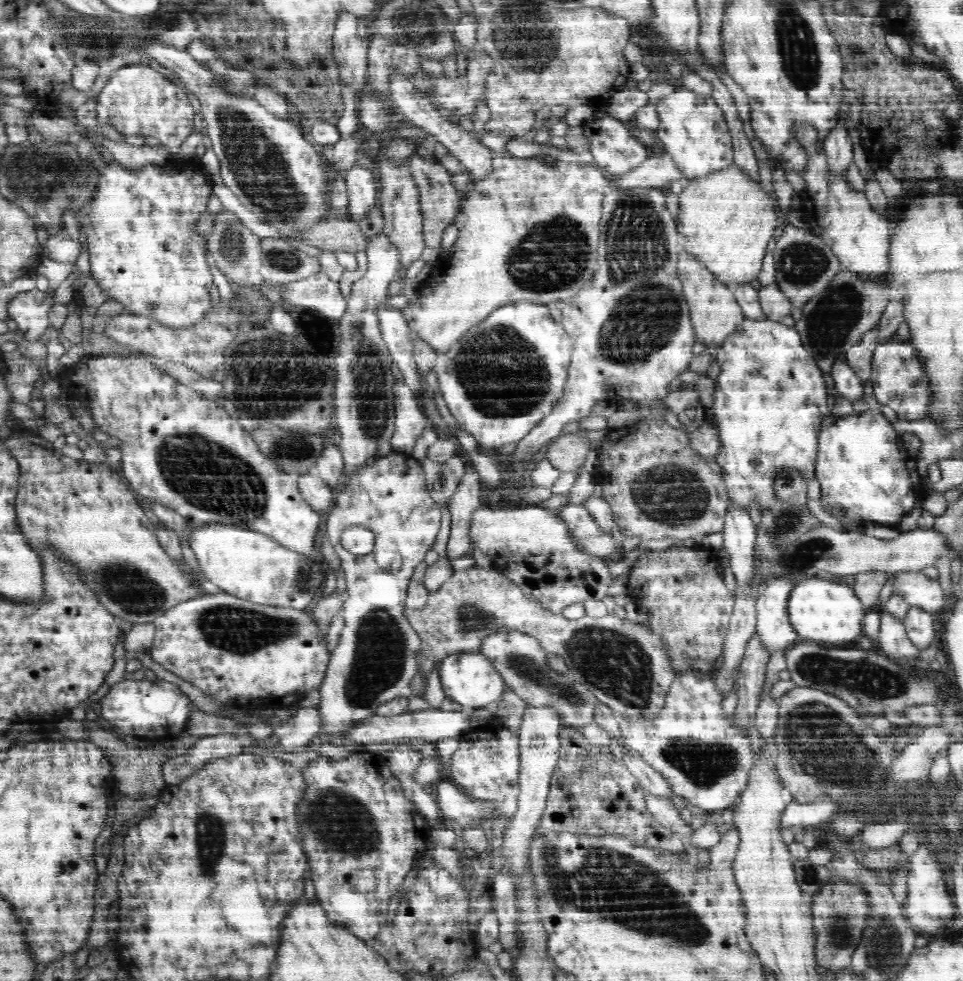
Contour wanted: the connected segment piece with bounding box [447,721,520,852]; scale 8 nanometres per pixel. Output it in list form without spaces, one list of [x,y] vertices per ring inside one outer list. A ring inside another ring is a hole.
[[[493,721],[478,728],[472,728],[458,738],[458,752],[452,755],[447,779],[454,782],[466,795],[494,805],[497,815],[487,824],[490,851],[498,852],[506,824],[518,812],[519,789],[519,737],[507,726]]]

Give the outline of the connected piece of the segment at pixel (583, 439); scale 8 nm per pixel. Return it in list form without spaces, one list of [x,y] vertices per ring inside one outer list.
[[[582,432],[563,433],[555,437],[541,455],[559,471],[572,472],[583,466],[591,446],[590,440]]]

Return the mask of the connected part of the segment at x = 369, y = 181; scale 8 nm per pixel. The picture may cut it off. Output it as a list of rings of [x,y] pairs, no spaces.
[[[356,164],[349,168],[345,174],[349,203],[347,214],[354,222],[360,222],[364,218],[366,210],[372,210],[376,206],[380,187],[372,171]]]

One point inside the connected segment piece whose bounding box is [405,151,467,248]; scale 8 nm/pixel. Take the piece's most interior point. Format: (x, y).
(440, 199)

